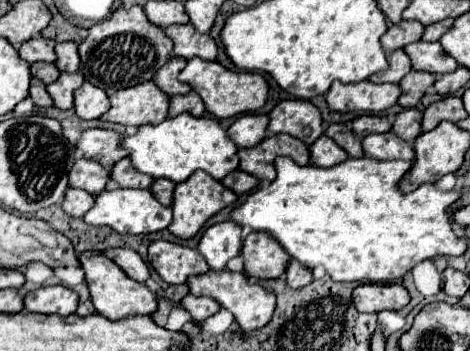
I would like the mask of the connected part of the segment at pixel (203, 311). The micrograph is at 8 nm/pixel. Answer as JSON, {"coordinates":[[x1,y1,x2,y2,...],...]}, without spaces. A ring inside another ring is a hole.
{"coordinates":[[195,295,183,297,181,305,191,313,193,321,197,321,197,323,203,323,207,317,215,315,221,309,221,305,215,299,211,299,211,297,195,297]]}

